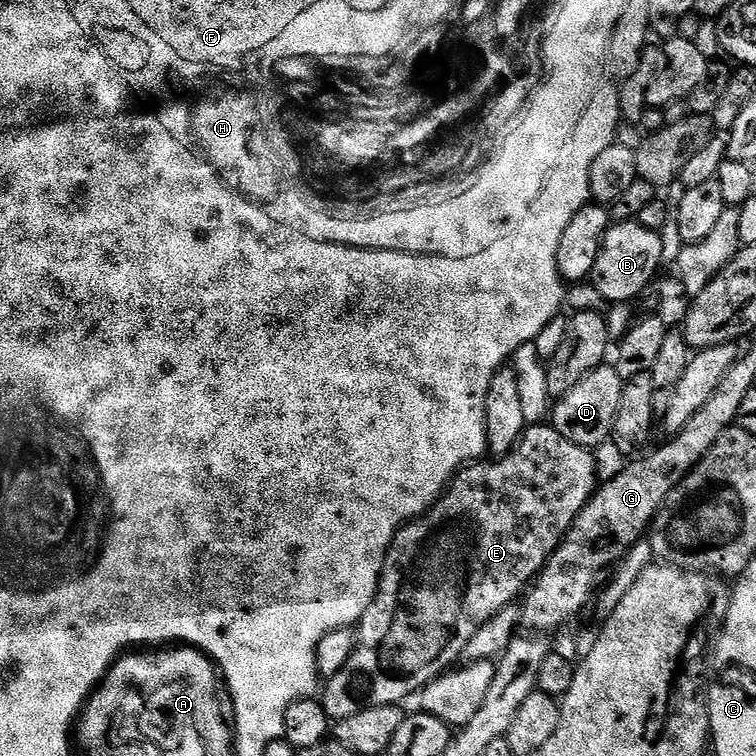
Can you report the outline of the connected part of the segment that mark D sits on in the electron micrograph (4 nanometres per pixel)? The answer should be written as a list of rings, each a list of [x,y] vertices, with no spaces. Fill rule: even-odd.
[[[601,366],[595,368],[591,374],[582,380],[564,397],[555,401],[556,409],[552,412],[550,423],[553,428],[558,430],[558,434],[562,434],[562,438],[570,438],[570,442],[574,442],[583,448],[599,449],[599,444],[608,444],[612,438],[614,430],[614,418],[618,418],[618,406],[622,406],[622,390],[624,389],[625,380],[621,378],[615,367]]]

